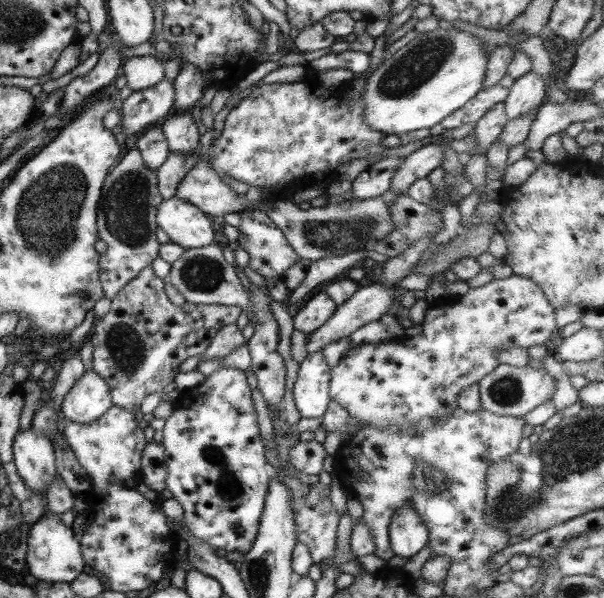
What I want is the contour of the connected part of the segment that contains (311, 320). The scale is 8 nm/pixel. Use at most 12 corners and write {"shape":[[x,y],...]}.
{"shape":[[317,293],[293,316],[308,334],[328,321],[337,305]]}

